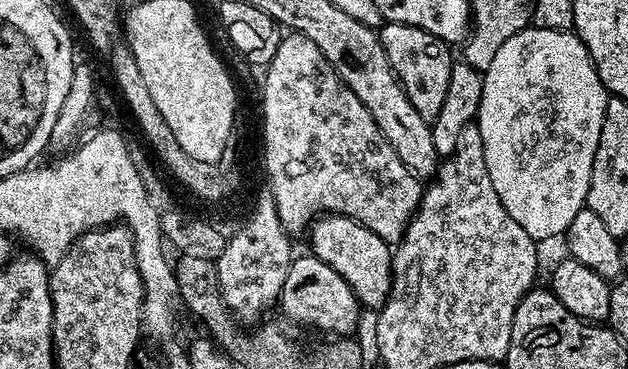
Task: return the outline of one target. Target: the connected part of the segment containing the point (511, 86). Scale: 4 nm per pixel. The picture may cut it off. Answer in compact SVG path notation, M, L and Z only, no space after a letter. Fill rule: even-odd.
M535 26L524 28L499 48L494 62L490 62L490 66L484 71L482 102L474 123L482 134L482 150L486 150L486 170L490 170L490 182L494 182L494 191L498 194L502 206L506 206L506 214L510 214L510 218L514 218L514 222L518 222L518 226L522 226L522 230L526 230L526 234L530 234L532 240L543 242L551 236L563 237L565 230L570 226L570 221L574 219L574 214L578 214L578 210L587 205L590 174L594 170L594 154L598 150L598 138L602 134L602 122L606 118L609 99L610 93L604 87L602 78L598 78L598 70L586 46L572 30L559 32Z

